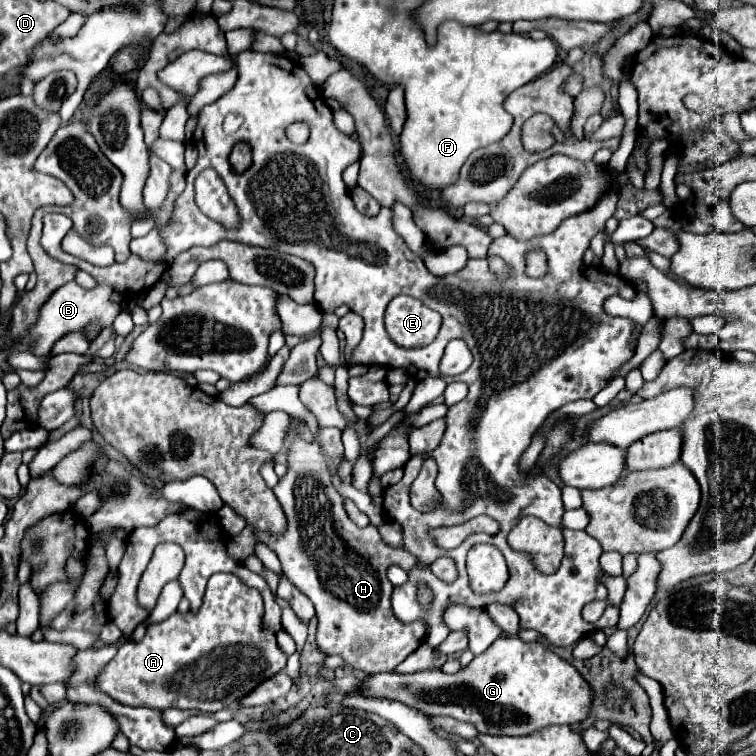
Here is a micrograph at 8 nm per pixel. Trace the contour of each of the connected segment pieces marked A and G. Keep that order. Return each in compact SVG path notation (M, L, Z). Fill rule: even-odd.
M216 573L208 581L198 613L188 611L182 615L176 611L166 621L152 623L140 643L122 643L116 657L104 667L104 675L100 675L100 689L112 695L112 699L132 707L156 707L160 711L168 707L200 711L226 709L286 667L286 655L278 647L276 635L264 629L262 617L264 601L258 589L244 585L234 573Z
M491 604L488 614L508 635L498 639L488 655L478 655L456 675L442 671L422 671L420 675L376 673L364 681L364 695L388 695L410 707L420 707L428 715L468 721L488 735L528 735L546 725L576 723L588 715L592 691L582 675L542 643L526 643L518 635L519 617L509 606ZM544 663L544 667L542 667Z

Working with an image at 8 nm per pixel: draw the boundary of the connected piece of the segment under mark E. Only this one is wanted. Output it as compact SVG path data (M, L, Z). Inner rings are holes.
M398 295L386 309L386 331L400 347L424 347L440 329L442 317L410 295Z

